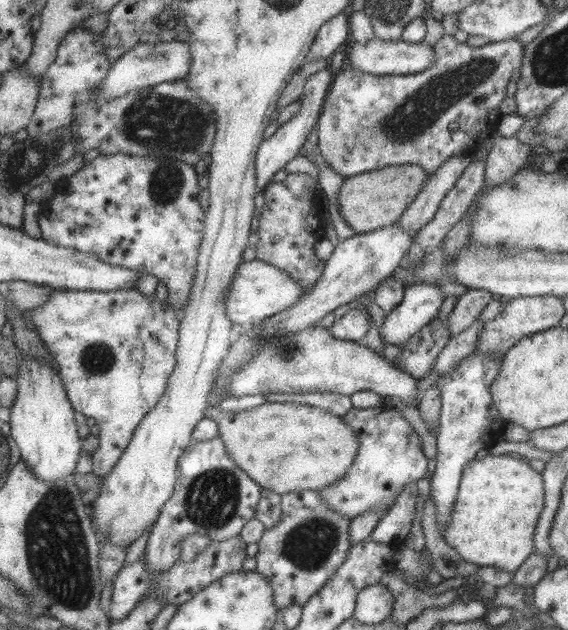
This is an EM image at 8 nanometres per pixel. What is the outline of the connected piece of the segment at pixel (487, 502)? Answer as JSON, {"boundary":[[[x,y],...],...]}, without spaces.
{"boundary":[[[486,455],[482,460],[473,459],[468,462],[462,469],[450,520],[440,530],[445,544],[454,549],[466,562],[514,574],[528,554],[533,552],[532,534],[538,514],[542,512],[544,506],[542,480],[540,473],[530,468],[529,464],[507,455]]]}

